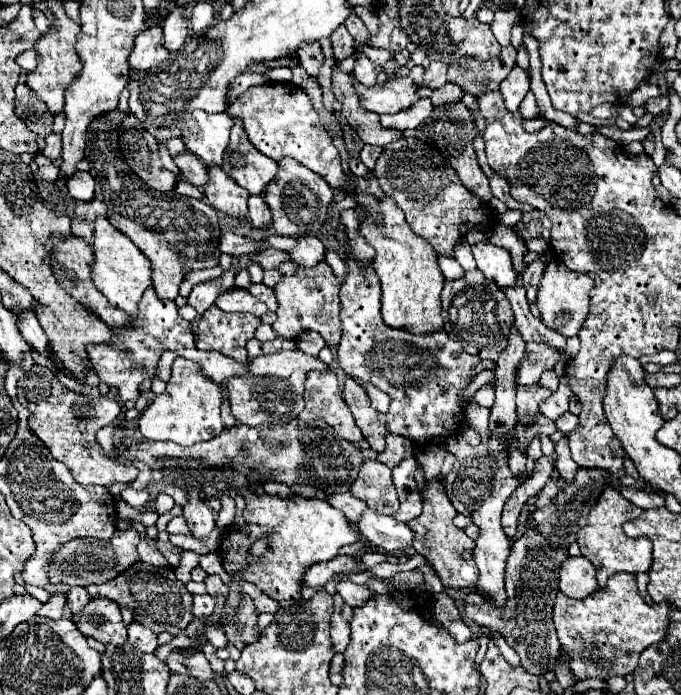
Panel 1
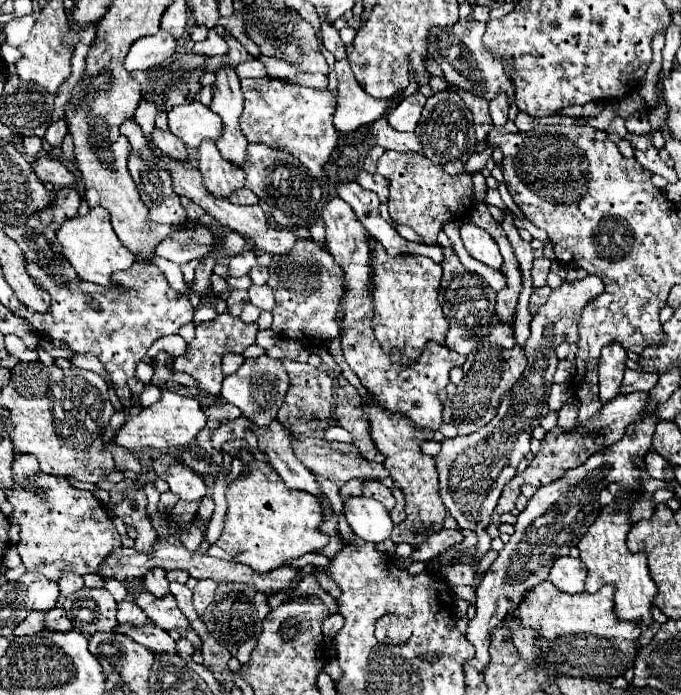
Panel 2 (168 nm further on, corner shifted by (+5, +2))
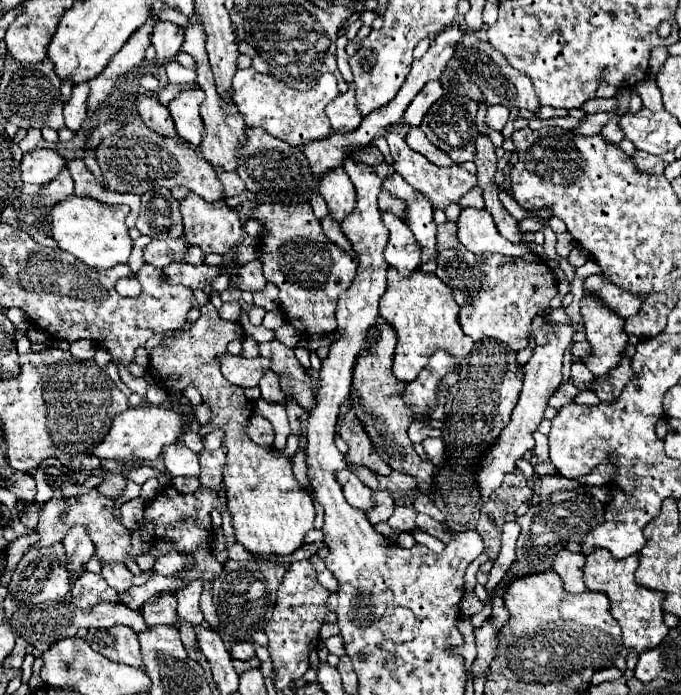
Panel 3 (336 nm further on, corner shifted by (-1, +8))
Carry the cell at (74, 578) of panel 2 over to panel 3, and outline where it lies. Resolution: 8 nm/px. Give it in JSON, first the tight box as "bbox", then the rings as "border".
{"bbox":[62,526,94,574],"border":[[[72,526],[66,532],[66,538],[62,540],[62,544],[68,548],[68,570],[70,570],[70,574],[74,574],[74,572],[82,574],[84,572],[82,564],[94,556],[94,544],[88,536],[88,530],[84,526]]]}

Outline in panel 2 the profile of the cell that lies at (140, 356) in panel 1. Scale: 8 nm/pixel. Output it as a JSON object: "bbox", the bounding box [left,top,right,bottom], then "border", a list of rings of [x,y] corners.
{"bbox":[14,262,194,400],"border":[[[30,262],[28,272],[36,284],[48,288],[52,306],[46,314],[38,314],[30,308],[14,314],[28,320],[36,332],[66,342],[76,354],[94,354],[112,376],[114,390],[120,400],[132,398],[126,382],[136,374],[136,366],[146,356],[148,348],[162,336],[178,334],[180,326],[192,322],[194,316],[194,308],[188,296],[176,296],[176,290],[170,288],[166,276],[158,270],[158,266],[144,266],[136,262],[130,270],[118,272],[114,280],[118,280],[122,288],[116,290],[98,288],[90,282],[58,284]]]}

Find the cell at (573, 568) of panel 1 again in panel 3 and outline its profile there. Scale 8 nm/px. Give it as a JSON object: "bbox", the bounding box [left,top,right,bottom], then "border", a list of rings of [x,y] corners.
{"bbox":[552,550,586,592],"border":[[[560,550],[552,562],[552,568],[562,578],[562,584],[568,592],[586,592],[582,570],[584,570],[586,558],[580,552]]]}

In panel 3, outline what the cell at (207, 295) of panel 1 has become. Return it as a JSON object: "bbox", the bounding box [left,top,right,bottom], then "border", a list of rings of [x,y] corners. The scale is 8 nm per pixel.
{"bbox":[180,194,244,254],"border":[[[188,194],[186,198],[180,200],[180,212],[182,212],[182,222],[186,228],[186,240],[190,244],[196,244],[202,248],[204,254],[216,252],[216,254],[226,254],[230,252],[234,246],[238,246],[238,242],[242,240],[244,228],[240,222],[240,212],[236,208],[230,208],[226,204],[226,200],[216,200],[216,202],[206,202],[204,198],[200,198],[198,194]]]}

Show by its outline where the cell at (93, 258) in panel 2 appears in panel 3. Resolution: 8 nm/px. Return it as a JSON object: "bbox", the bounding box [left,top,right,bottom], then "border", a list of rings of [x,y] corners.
{"bbox":[50,194,132,268],"border":[[[72,194],[66,200],[52,206],[50,236],[62,250],[74,254],[78,260],[92,268],[110,268],[116,264],[126,264],[132,252],[132,240],[124,224],[128,212],[130,208],[124,204],[110,206],[86,196]]]}

